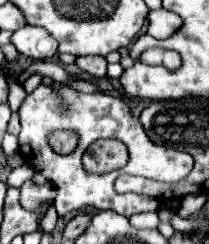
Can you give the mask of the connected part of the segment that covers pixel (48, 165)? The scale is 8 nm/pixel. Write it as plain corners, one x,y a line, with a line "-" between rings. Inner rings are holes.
40,84
30,96
26,96
24,104
18,110
22,132
18,136
20,154
26,164
30,164
38,174
42,174
48,182
56,186
54,206
58,216
64,216
74,210
96,208
96,210
114,210
126,218
140,214
140,212
156,212
160,202
156,198
144,194
118,194
114,190
114,180
120,174
138,174
144,178
152,178
158,182
178,182
192,170
192,156
174,148
154,144
138,118
132,116
130,106
110,94
80,94
64,84
54,84
54,88
-
54,132
74,132
78,136
78,146
70,154
58,154
52,150
48,138
-
98,138
116,138
126,144
130,160
124,168
108,172
108,174
88,174
82,166
82,154

